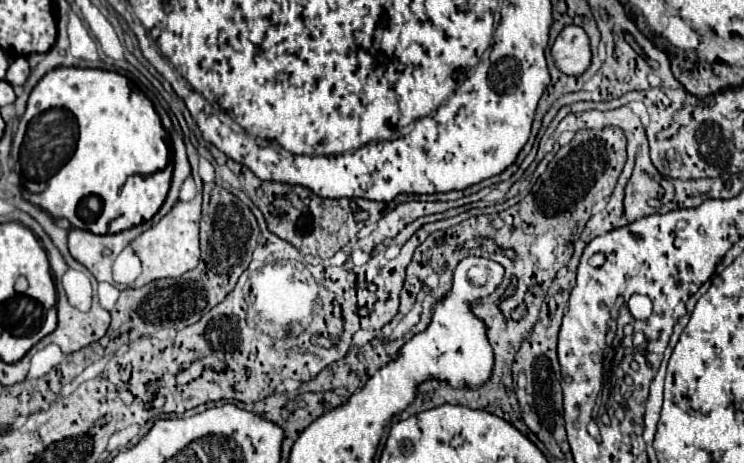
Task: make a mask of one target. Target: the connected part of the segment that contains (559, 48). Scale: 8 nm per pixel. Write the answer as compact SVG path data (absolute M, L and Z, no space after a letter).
M567 25L555 39L551 47L555 65L565 75L581 75L591 63L589 37L577 25Z

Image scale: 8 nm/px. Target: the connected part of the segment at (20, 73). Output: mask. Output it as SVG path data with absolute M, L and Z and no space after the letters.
M17 57L17 59L11 63L11 67L7 69L5 81L9 81L13 87L17 87L17 85L25 85L27 77L29 77L27 57Z

